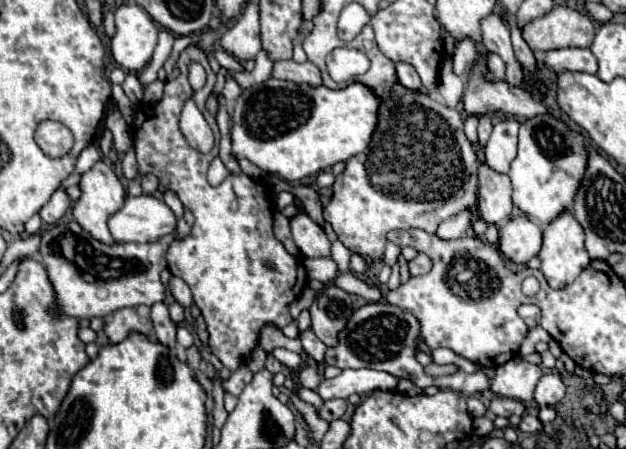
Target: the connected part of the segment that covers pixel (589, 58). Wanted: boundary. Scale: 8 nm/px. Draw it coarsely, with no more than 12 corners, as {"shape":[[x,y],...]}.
{"shape":[[591,49],[547,51],[545,65],[559,71],[599,69]]}

